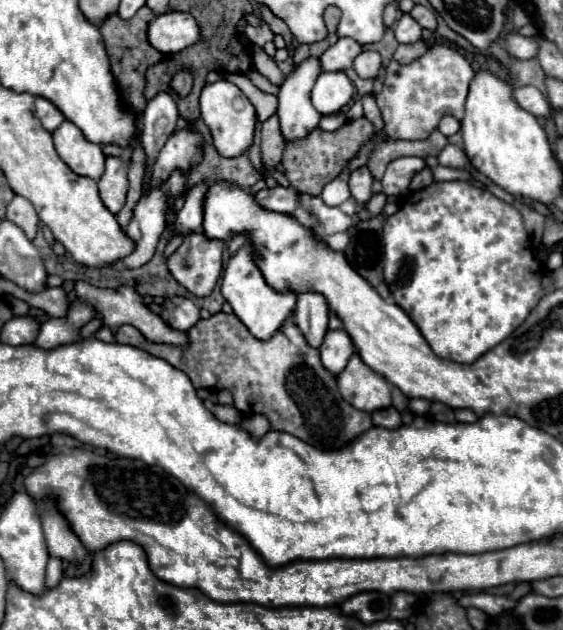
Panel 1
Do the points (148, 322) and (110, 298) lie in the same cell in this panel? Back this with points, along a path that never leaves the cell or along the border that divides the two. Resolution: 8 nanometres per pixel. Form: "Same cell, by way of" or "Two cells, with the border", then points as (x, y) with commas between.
Same cell, by way of (131, 308)

